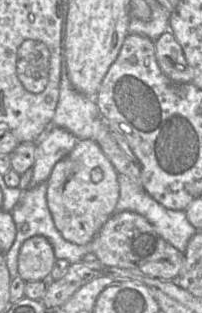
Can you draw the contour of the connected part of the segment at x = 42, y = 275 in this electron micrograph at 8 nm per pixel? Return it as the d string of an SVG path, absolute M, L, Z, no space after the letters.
M35 235L23 242L18 254L18 274L24 281L47 281L55 263L50 242Z

